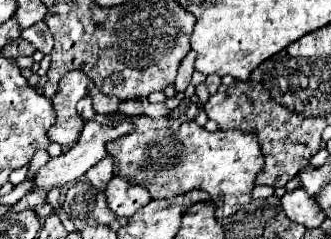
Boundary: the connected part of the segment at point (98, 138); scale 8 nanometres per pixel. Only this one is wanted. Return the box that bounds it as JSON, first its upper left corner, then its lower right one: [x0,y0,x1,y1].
[31,117,133,191]

